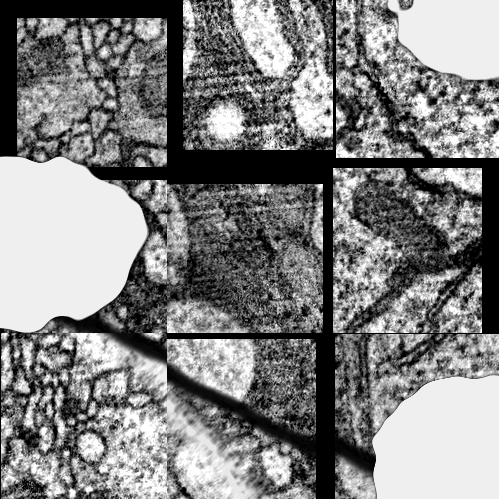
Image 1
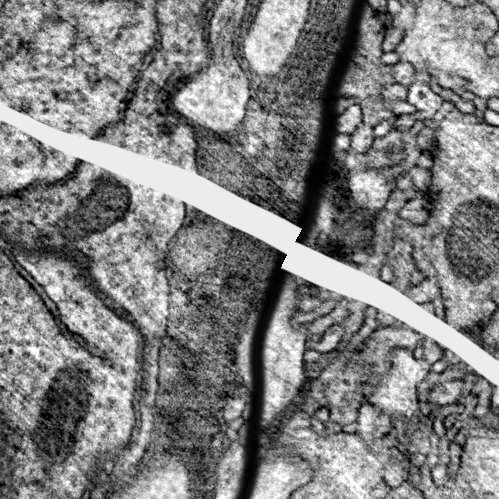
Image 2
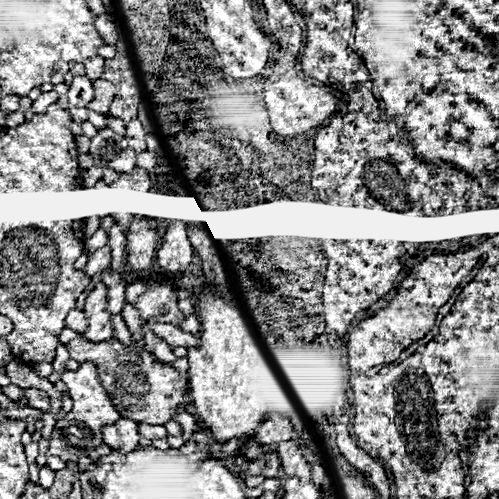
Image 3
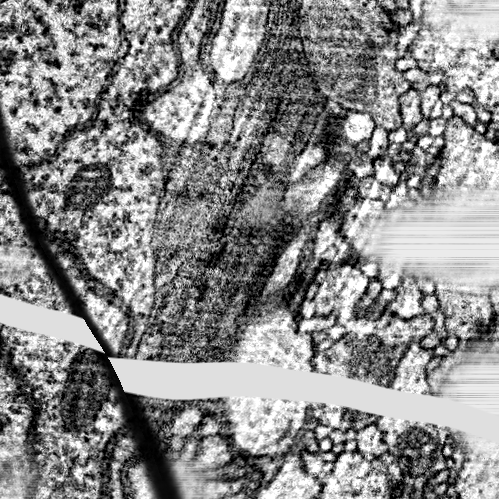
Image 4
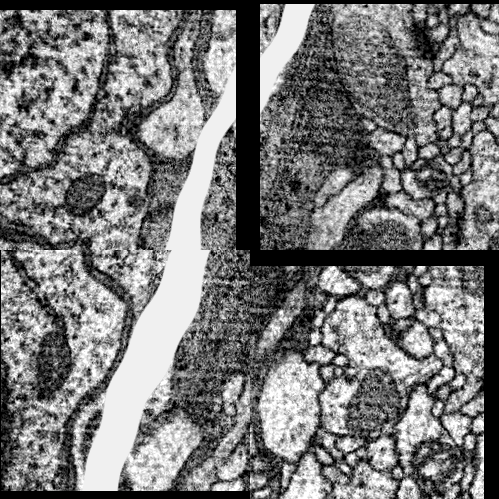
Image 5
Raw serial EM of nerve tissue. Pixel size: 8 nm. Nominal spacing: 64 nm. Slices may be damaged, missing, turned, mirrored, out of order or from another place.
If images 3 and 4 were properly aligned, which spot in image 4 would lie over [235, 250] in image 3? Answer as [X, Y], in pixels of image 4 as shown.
[239, 223]

